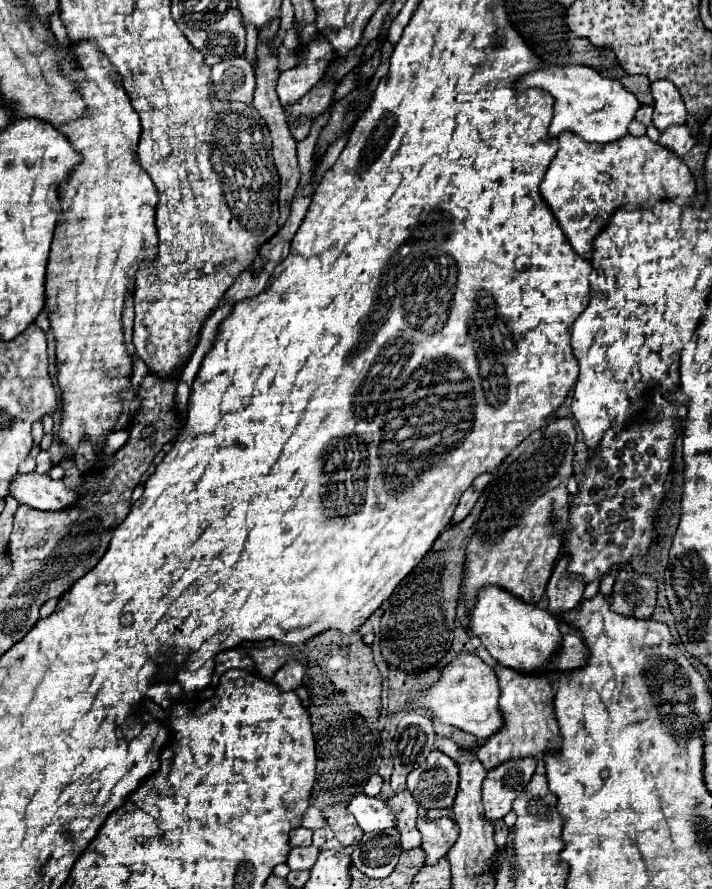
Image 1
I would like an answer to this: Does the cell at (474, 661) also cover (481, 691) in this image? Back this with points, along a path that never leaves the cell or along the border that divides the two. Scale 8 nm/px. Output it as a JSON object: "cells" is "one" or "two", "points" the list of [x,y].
{"cells":"one","points":[[477,676]]}

